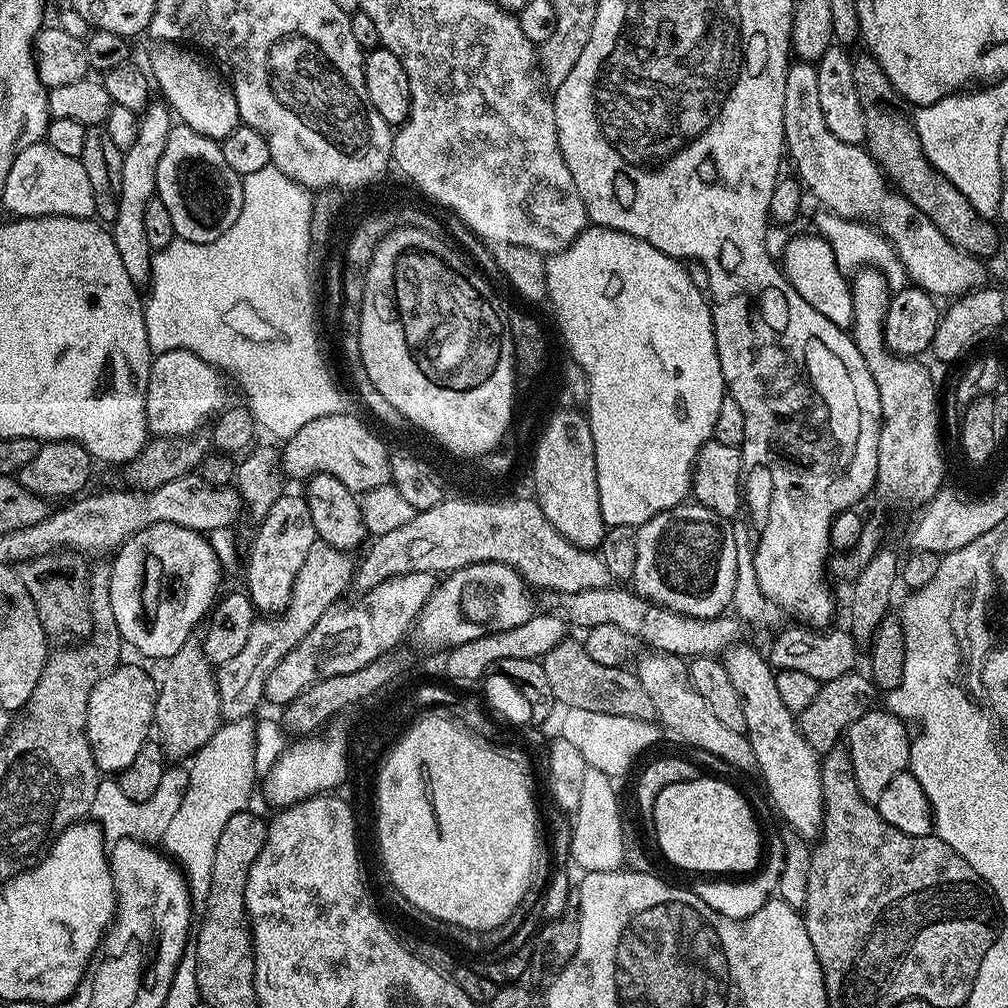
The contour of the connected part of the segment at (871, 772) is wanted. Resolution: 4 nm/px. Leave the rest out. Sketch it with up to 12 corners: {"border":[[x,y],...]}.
{"border":[[873,710],[848,727],[846,751],[862,798],[882,798],[905,771],[910,732]]}

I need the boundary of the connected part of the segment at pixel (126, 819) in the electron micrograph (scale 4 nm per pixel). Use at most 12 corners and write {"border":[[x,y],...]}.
{"border":[[165,767],[146,802],[101,779],[90,813],[105,841],[160,842],[188,774]]}

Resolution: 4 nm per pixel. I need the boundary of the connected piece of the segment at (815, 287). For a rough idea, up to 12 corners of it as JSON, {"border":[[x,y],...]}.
{"border":[[819,234],[784,248],[784,277],[834,326],[854,322],[852,286]]}

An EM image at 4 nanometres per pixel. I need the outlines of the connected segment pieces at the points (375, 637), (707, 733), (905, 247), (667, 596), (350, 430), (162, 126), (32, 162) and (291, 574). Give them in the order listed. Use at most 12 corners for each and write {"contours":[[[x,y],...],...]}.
{"contours":[[[398,574],[340,602],[270,670],[264,700],[391,652],[437,583]],[[645,651],[634,670],[661,725],[744,772],[753,746],[689,682],[678,656]],[[815,63],[786,74],[784,146],[819,207],[875,225],[915,287],[958,298],[983,263],[826,126]],[[685,502],[636,528],[636,595],[725,615],[731,523]],[[358,417],[289,435],[289,481],[330,474],[357,494],[391,481],[387,448]],[[167,103],[139,113],[123,152],[118,218],[110,226],[138,286],[152,278],[144,215],[174,116]],[[46,142],[14,159],[4,208],[26,216],[95,217],[79,158]],[[282,494],[259,521],[245,589],[279,614],[318,539],[303,495]]]}

